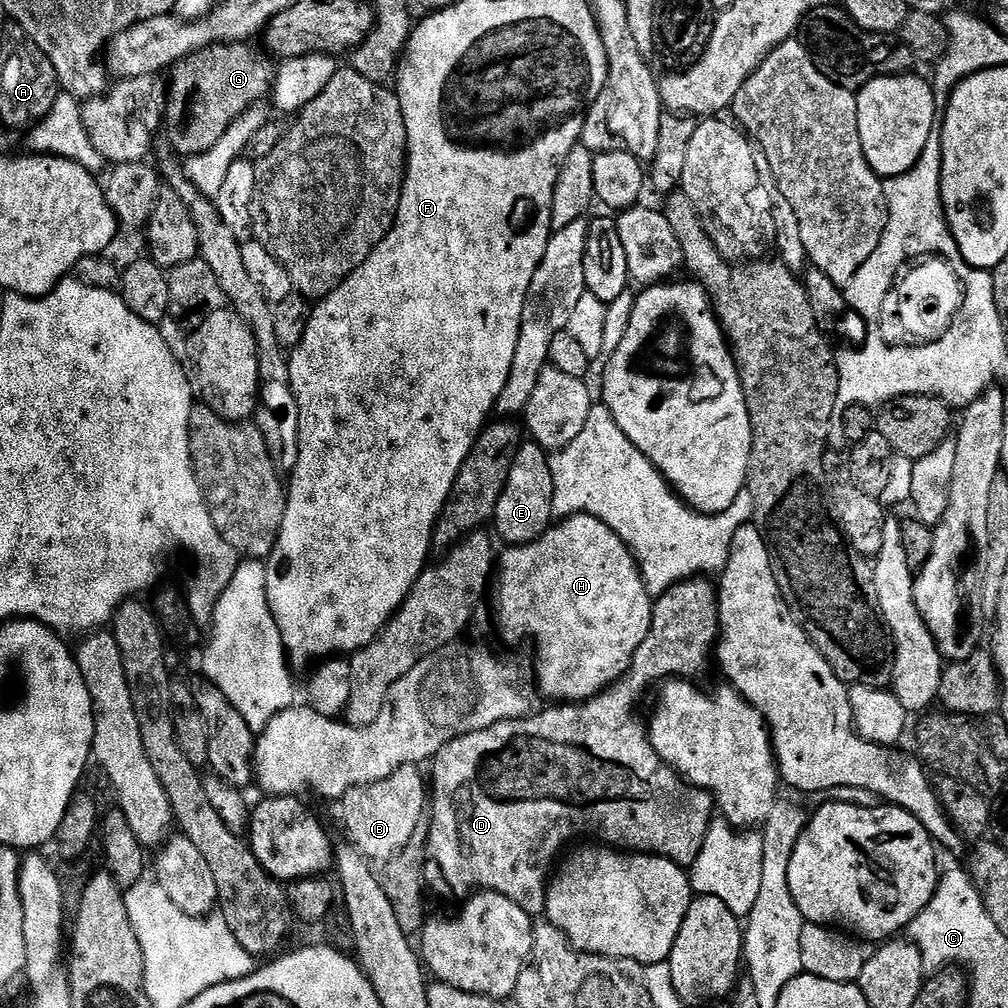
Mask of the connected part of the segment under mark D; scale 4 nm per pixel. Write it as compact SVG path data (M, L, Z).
M693 578L683 580L675 584L663 594L655 597L652 605L652 621L650 630L638 646L634 654L632 664L627 672L616 681L610 688L605 688L598 696L583 702L564 702L559 706L552 706L549 712L537 711L529 714L522 720L500 720L494 726L486 730L471 732L469 736L454 738L446 746L442 746L440 753L431 761L432 776L430 772L430 823L428 824L428 846L425 861L425 883L440 896L454 896L457 900L467 899L474 891L498 892L510 898L510 902L518 902L522 910L533 918L545 915L548 907L548 886L550 871L548 867L557 863L556 855L567 846L571 840L579 836L597 836L597 841L611 846L617 850L631 850L636 854L651 854L661 856L670 862L679 864L681 868L688 870L698 854L702 854L702 846L706 842L708 828L714 819L714 801L710 793L704 788L696 788L678 772L673 772L669 764L665 764L654 750L652 741L648 738L648 730L645 721L635 720L636 712L632 707L636 704L636 696L640 696L647 690L648 684L659 685L673 678L695 681L708 668L708 663L713 663L714 649L720 638L720 597L715 583L708 578Z

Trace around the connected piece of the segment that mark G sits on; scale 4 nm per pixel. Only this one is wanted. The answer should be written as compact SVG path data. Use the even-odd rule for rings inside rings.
M248 42L239 44L211 44L209 48L198 50L194 54L190 54L186 58L182 58L177 64L172 65L170 75L172 80L168 84L168 110L166 113L166 136L171 141L173 148L180 154L181 157L187 158L194 154L202 154L206 150L210 150L214 146L214 142L218 142L218 138L222 138L222 134L226 134L226 130L230 130L230 126L235 120L242 115L247 108L252 108L254 105L261 103L265 97L271 93L272 85L276 83L277 61L273 59L267 51L259 52L256 48L251 48L253 45Z

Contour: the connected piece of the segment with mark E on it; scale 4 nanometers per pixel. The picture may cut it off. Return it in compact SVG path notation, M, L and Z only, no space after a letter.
M526 442L518 450L518 458L514 458L514 466L510 466L506 490L502 490L502 498L498 498L494 517L495 535L500 535L508 546L534 542L553 523L553 506L554 478L550 474L549 453L535 442Z

